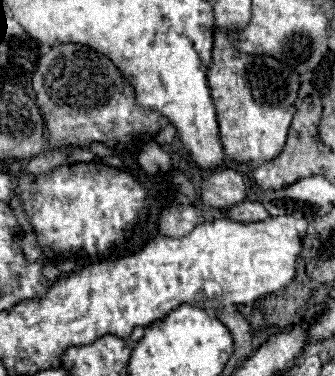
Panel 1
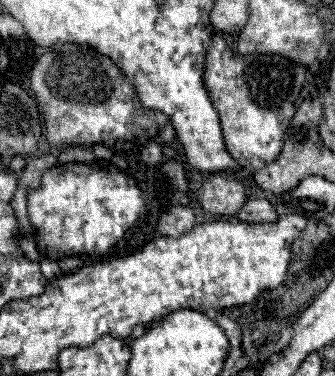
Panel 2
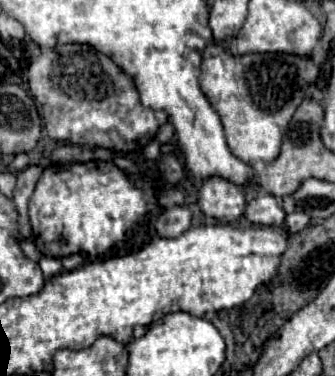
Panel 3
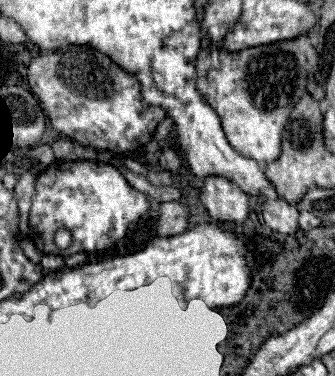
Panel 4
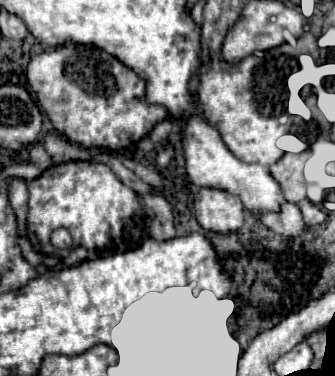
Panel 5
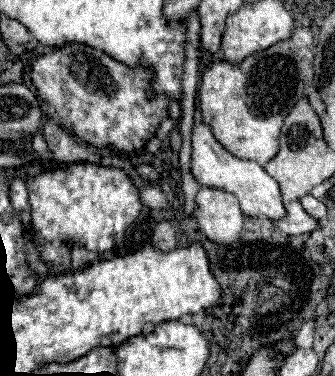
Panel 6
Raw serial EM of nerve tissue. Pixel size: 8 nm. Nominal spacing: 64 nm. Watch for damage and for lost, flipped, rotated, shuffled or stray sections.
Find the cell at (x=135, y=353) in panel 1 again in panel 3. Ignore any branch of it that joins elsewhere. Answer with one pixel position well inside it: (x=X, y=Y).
(x=174, y=362)

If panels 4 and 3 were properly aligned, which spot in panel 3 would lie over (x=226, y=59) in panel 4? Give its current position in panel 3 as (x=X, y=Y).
(x=229, y=64)

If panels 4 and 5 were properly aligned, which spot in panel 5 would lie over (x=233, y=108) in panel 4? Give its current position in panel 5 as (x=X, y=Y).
(x=238, y=117)

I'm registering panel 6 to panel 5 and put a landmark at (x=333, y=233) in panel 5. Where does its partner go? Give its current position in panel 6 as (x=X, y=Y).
(x=332, y=229)

